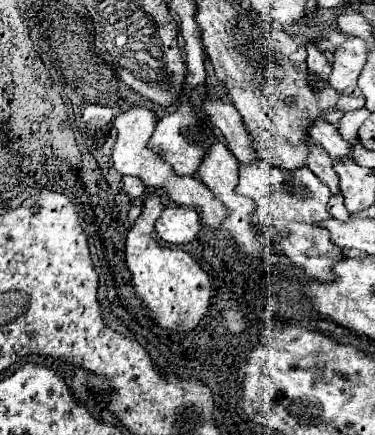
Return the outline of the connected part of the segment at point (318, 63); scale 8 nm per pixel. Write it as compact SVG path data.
M308 43L306 49L308 49L308 59L306 59L308 73L310 73L312 77L318 77L320 81L328 83L328 77L330 77L330 73L332 73L332 65L326 61L326 57L322 55L322 51L320 51L314 43Z

